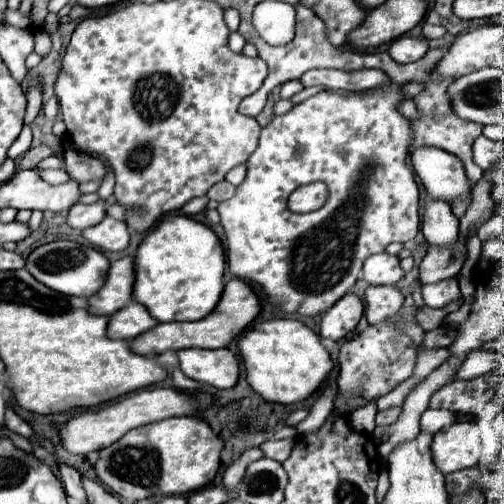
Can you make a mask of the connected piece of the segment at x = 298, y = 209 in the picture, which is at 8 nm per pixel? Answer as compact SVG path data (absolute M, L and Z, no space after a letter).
M316 182L316 184L308 184L304 188L298 188L288 200L288 210L296 212L296 214L306 214L306 212L314 212L318 208L324 206L328 198L328 190L324 184Z

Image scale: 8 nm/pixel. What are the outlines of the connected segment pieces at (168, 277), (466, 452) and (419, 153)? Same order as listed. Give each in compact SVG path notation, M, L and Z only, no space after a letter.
M166 216L156 228L148 232L136 252L136 282L134 300L144 304L158 322L170 320L200 320L208 316L224 290L224 250L212 228L188 216Z
M474 420L454 422L434 434L432 456L442 474L476 466L480 450L480 430Z
M416 148L412 152L412 166L426 186L428 196L434 200L448 202L452 196L464 196L464 192L468 192L464 164L440 148Z

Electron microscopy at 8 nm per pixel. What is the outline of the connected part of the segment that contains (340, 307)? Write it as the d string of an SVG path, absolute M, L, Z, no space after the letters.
M346 294L322 316L320 336L330 338L334 342L342 340L346 334L350 334L358 326L362 312L364 312L362 300L354 294Z

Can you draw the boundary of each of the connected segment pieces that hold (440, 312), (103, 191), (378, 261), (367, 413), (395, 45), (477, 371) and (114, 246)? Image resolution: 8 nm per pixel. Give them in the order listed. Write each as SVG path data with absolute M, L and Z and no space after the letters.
M463 299L450 303L443 309L432 309L423 306L418 309L416 314L417 323L421 328L428 332L441 326L445 315L457 311L463 303Z
M91 154L91 156L101 160L108 168L108 172L103 179L100 188L97 191L97 194L99 197L103 200L106 200L108 197L110 197L113 194L114 186L115 186L115 175L114 172L108 163L108 161L101 155L98 154Z
M388 252L368 256L362 268L362 278L374 286L396 284L398 280L402 280L402 276L404 272L400 268L400 260Z
M370 402L368 406L364 406L364 408L360 408L358 412L352 412L352 414L350 414L350 426L352 426L356 432L368 434L368 432L372 432L372 428L376 426L376 424L374 424L374 416L376 416L376 404Z
M412 36L396 38L396 40L390 44L390 50L388 50L388 54L390 54L396 62L400 62L400 64L416 62L416 60L420 60L426 52L428 52L428 40L424 40L424 38L412 38Z
M484 350L470 352L468 358L462 362L462 366L458 368L456 378L470 380L470 378L476 378L476 376L482 376L484 372L490 372L490 370L498 368L500 358L502 356L498 352L484 352Z
M108 216L100 224L86 228L82 234L94 246L98 246L102 250L110 250L110 252L122 252L130 244L128 226L120 220L108 218Z

